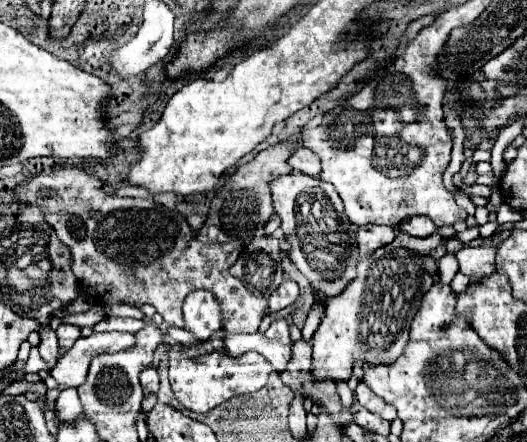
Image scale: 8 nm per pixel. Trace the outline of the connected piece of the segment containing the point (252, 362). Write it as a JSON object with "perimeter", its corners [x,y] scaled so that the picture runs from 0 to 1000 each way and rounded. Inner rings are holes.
{"perimeter":[[[332,778],[321,792],[321,860],[324,878],[336,896],[336,905],[366,932],[397,932],[419,910],[454,896],[454,891],[476,891],[499,878],[507,864],[507,851],[514,842],[514,824],[488,796],[469,796],[465,805],[435,810],[427,801],[397,801],[397,805],[374,805],[374,814],[362,814],[347,796],[347,778]]]}

